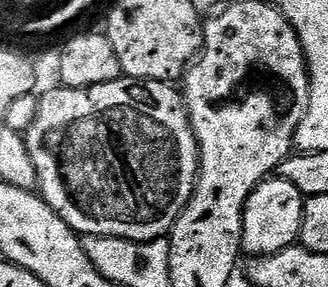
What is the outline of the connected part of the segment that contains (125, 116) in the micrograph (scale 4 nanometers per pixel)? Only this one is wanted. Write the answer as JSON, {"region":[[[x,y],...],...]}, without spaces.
{"region":[[[121,78],[89,88],[56,86],[53,92],[39,97],[38,114],[24,136],[24,146],[34,162],[39,195],[43,196],[46,203],[56,211],[58,218],[62,218],[62,222],[69,224],[81,237],[109,236],[119,240],[133,240],[135,244],[147,244],[167,237],[176,225],[176,220],[191,202],[200,175],[200,146],[196,143],[196,135],[192,132],[192,124],[188,121],[188,106],[184,103],[183,95],[172,88],[175,87],[163,80],[133,82],[131,79]]]}

